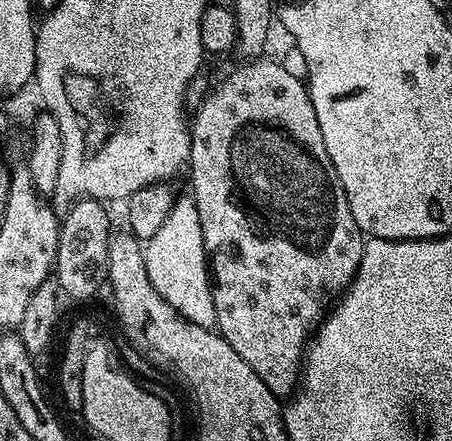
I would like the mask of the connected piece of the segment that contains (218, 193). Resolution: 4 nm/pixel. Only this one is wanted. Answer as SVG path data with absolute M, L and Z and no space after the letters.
M255 58L250 62L243 62L240 68L235 68L224 80L215 84L215 89L208 91L203 101L194 109L193 119L190 121L191 130L191 172L190 195L195 201L201 222L203 245L207 251L209 275L213 281L211 297L215 311L214 327L220 336L253 366L253 374L269 386L269 390L276 398L287 398L296 391L301 380L301 365L305 360L305 349L315 331L323 322L325 313L333 298L346 292L351 285L351 279L357 274L365 237L360 232L353 214L349 210L349 202L345 198L345 190L335 177L333 166L329 162L329 154L325 150L325 138L321 138L321 126L317 126L317 114L313 110L311 93L302 80L293 78L284 70L279 62Z

